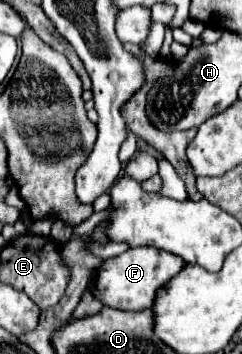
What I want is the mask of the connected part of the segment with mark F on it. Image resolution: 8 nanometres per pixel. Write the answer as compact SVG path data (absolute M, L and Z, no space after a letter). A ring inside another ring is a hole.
M144 246L144 248L130 248L128 252L108 258L102 268L96 272L94 278L94 294L110 308L122 308L122 310L146 310L154 304L154 294L170 280L174 278L186 262L178 258L176 254L168 254L164 250Z

